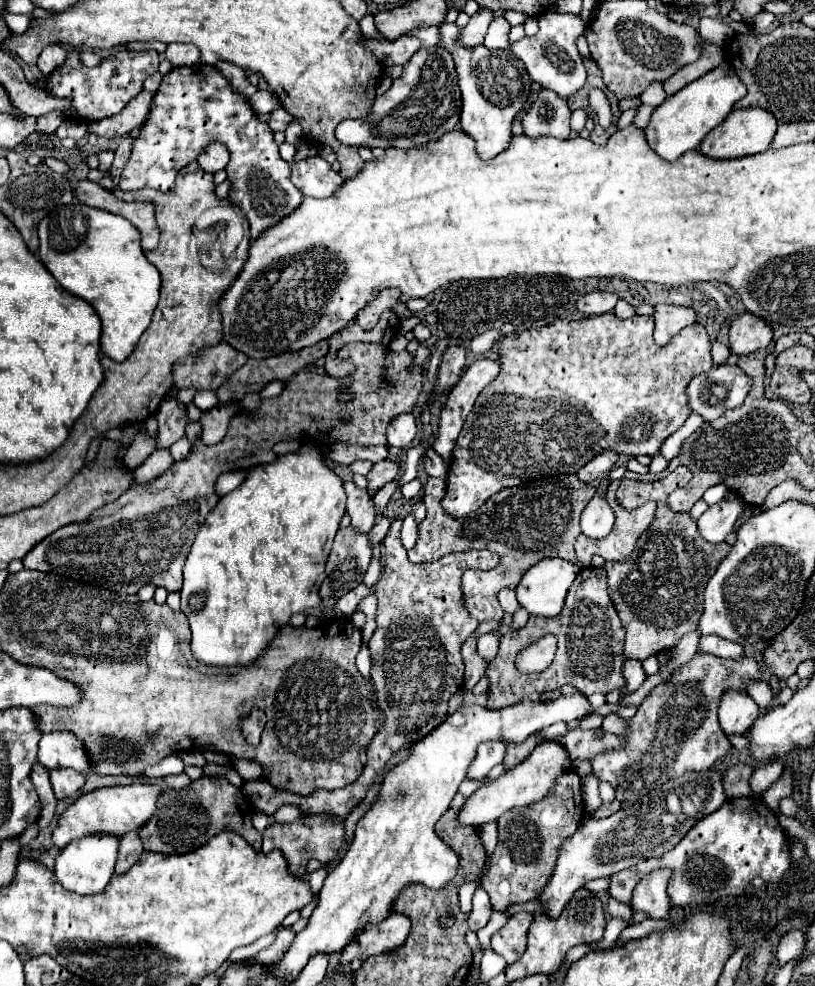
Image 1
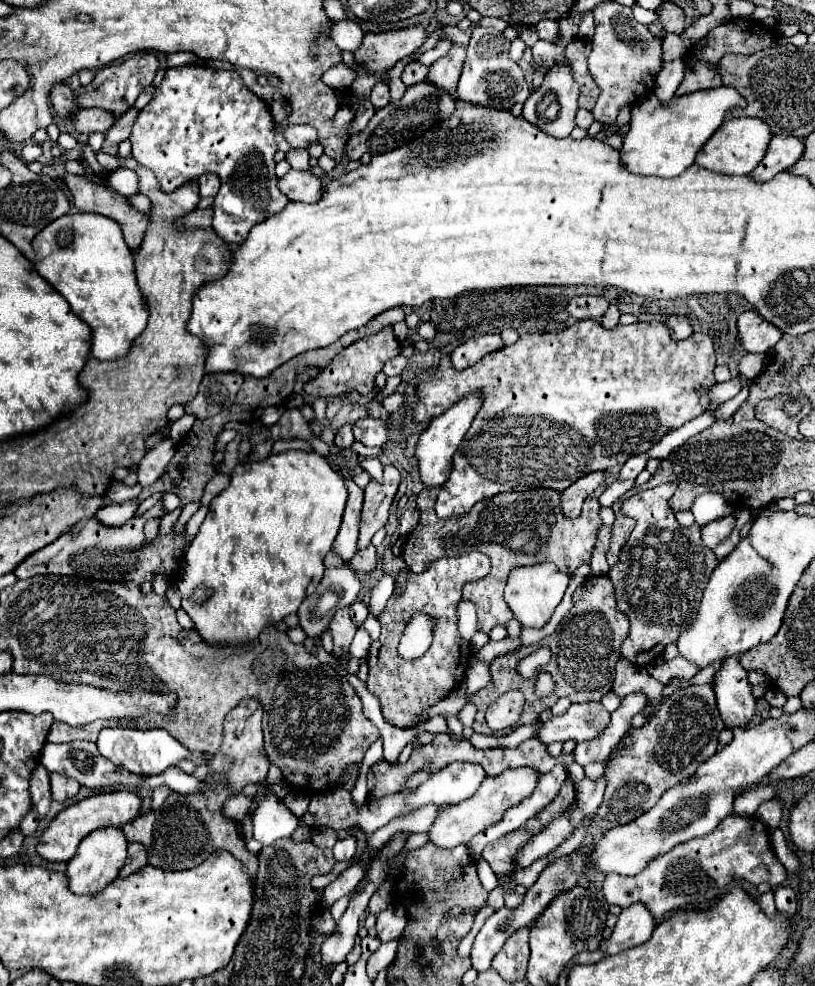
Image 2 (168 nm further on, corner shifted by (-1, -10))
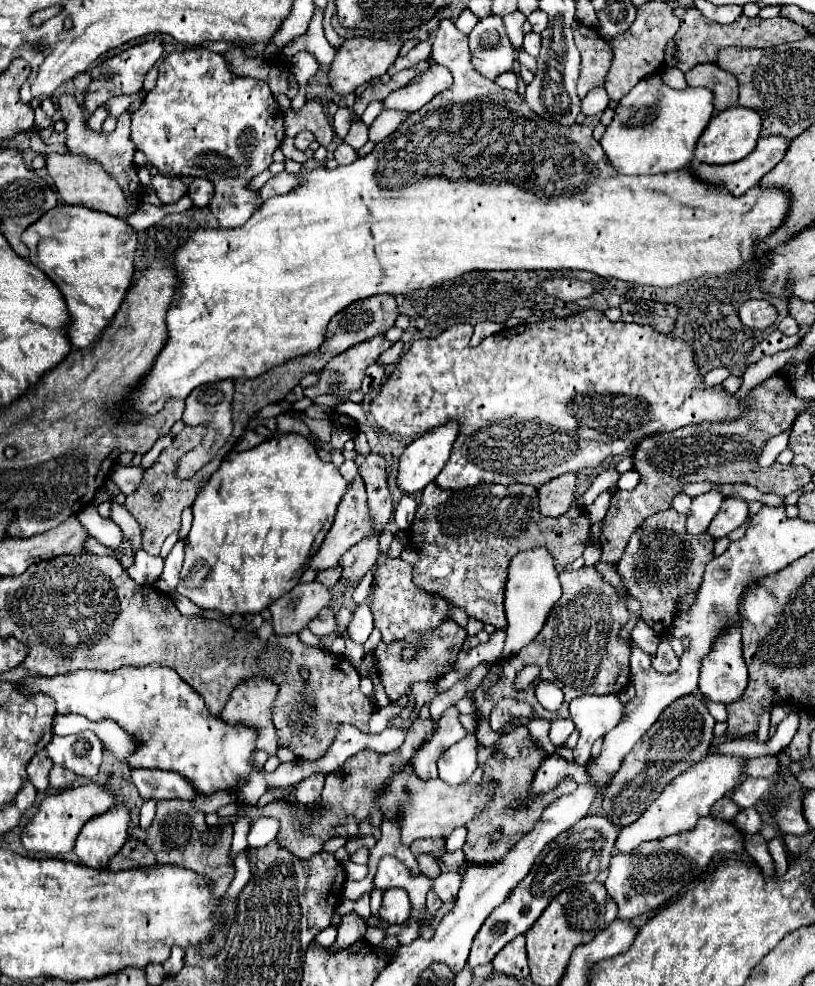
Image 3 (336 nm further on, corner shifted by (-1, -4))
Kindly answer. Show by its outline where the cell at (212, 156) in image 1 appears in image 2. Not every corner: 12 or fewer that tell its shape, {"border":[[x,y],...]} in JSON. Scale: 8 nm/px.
{"border":[[201,175],[201,197],[215,197],[219,191],[217,175]]}

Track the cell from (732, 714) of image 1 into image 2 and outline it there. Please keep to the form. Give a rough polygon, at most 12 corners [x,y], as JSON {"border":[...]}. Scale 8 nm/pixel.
{"border":[[737,657],[713,677],[717,709],[727,727],[755,719],[755,697]]}

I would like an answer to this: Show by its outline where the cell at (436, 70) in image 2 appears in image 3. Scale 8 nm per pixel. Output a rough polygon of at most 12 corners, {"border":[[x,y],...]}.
{"border":[[439,63],[383,99],[385,109],[415,113],[453,85]]}

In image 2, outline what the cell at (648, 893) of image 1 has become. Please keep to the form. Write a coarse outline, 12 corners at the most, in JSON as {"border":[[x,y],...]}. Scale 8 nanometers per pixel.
{"border":[[641,903],[621,911],[611,937],[605,957],[645,943],[655,929]]}

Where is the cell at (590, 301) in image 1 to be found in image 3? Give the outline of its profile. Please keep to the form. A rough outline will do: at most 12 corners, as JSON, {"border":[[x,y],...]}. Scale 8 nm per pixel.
{"border":[[545,279],[541,289],[561,301],[579,301],[595,293],[575,279]]}

